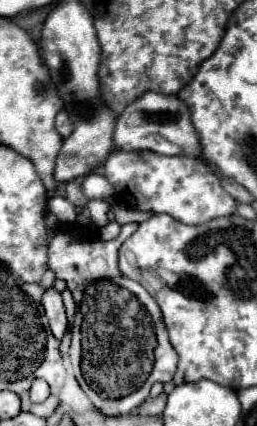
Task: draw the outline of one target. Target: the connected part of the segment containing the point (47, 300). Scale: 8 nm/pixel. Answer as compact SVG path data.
M48 289L42 297L42 305L46 311L46 317L50 321L50 329L52 335L60 341L66 333L66 313L64 313L64 305L62 305L62 295L56 293L54 289Z

